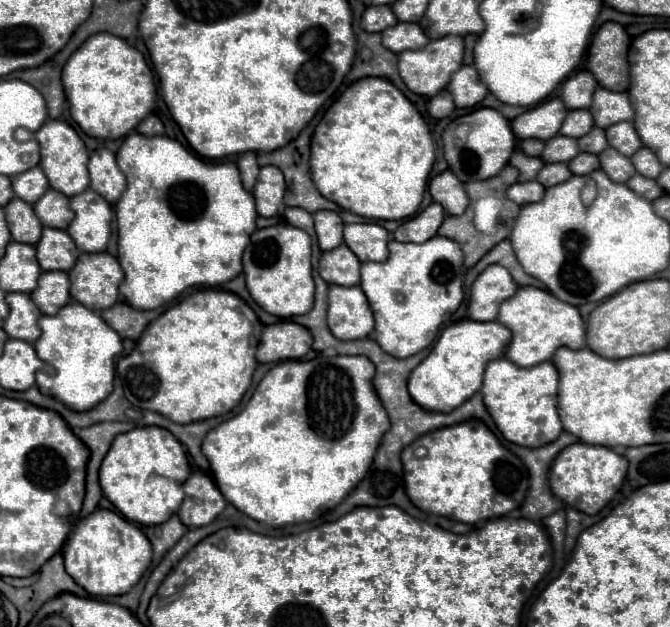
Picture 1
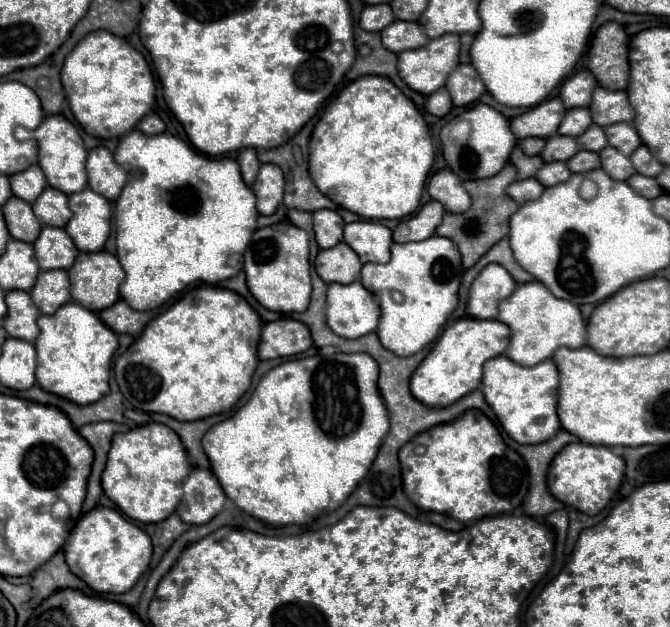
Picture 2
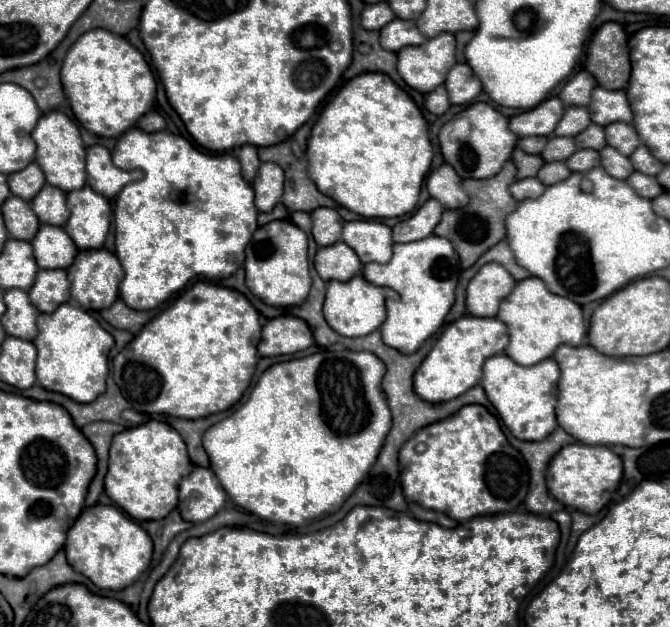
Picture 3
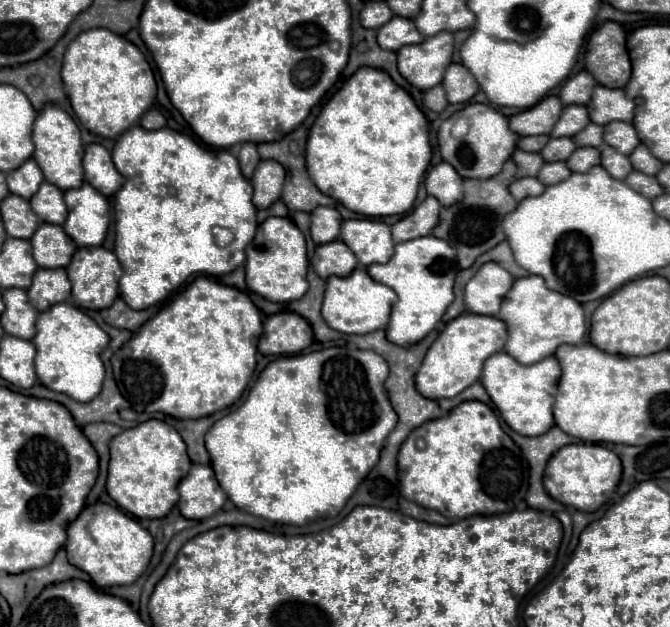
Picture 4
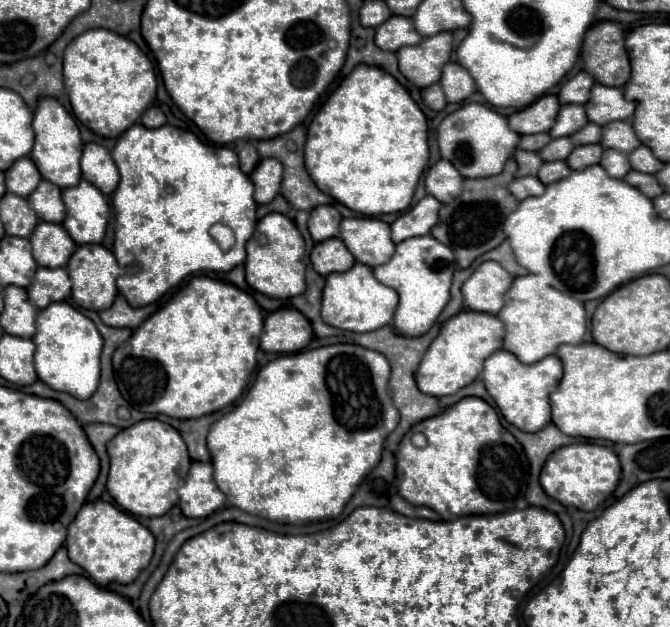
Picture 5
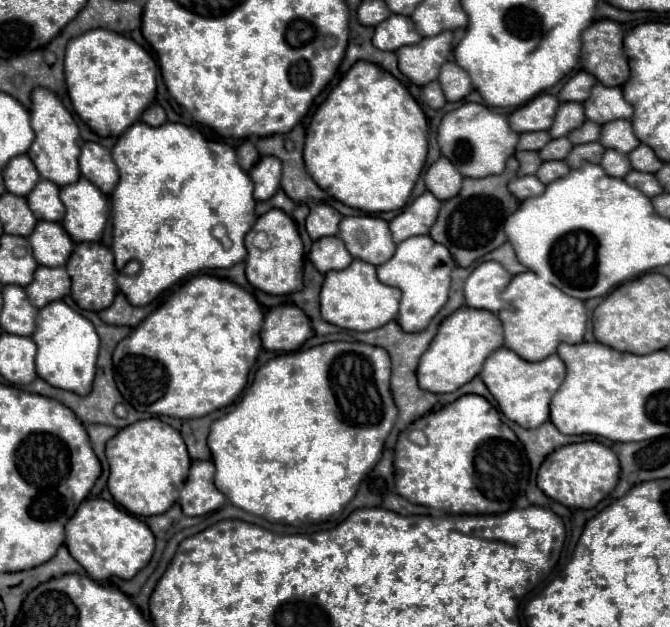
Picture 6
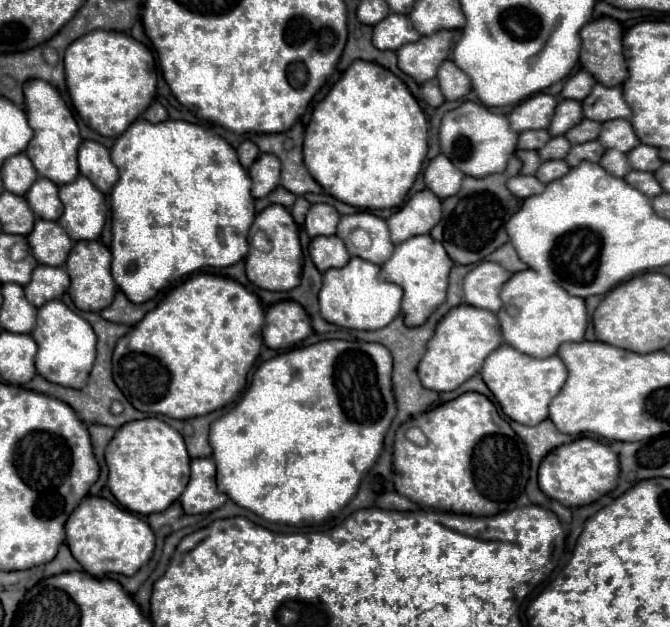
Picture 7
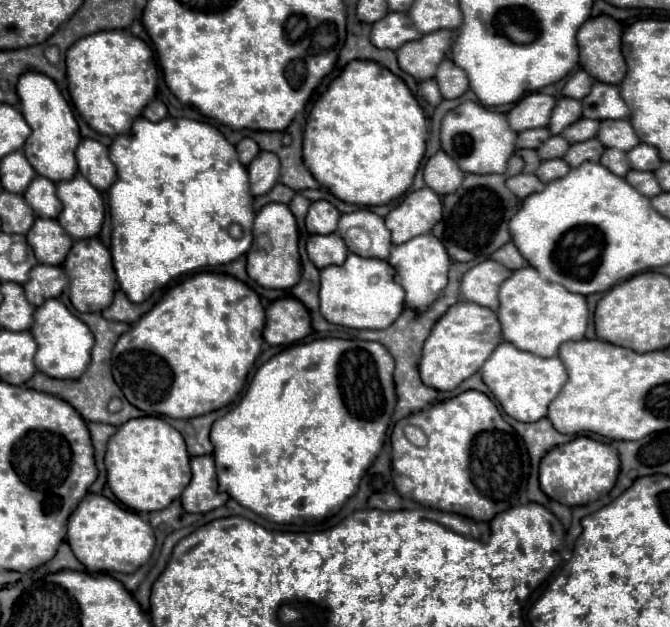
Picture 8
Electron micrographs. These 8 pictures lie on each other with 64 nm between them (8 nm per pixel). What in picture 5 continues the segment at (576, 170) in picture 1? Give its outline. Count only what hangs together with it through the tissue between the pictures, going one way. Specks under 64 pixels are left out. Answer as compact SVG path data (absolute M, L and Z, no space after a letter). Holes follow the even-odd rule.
M586 144L586 146L576 146L566 162L572 170L584 170L588 166L600 164L600 158L602 158L602 146L600 144Z

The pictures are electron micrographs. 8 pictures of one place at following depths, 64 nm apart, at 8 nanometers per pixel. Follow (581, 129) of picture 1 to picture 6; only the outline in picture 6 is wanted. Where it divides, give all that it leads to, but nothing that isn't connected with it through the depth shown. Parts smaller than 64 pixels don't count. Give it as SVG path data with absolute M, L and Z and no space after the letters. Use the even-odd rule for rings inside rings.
M560 104L558 112L556 112L556 120L550 128L550 136L562 138L562 136L570 134L572 130L580 128L584 124L584 120L586 120L586 116L584 116L582 104Z

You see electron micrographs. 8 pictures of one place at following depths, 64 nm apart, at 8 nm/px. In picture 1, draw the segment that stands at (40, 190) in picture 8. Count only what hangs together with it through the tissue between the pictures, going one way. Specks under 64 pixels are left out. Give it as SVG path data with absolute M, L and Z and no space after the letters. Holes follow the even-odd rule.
M52 188L34 204L34 212L40 218L40 222L50 228L66 230L68 224L72 222L72 210L68 198Z

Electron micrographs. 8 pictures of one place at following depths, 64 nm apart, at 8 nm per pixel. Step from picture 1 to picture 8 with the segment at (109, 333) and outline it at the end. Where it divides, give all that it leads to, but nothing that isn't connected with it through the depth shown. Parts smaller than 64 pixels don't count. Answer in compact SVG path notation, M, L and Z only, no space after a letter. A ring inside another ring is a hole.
M52 298L46 300L40 308L36 308L34 326L30 332L38 344L34 360L38 372L58 380L78 380L86 372L90 364L90 352L94 346L94 336L90 328L80 318L76 318L60 300Z

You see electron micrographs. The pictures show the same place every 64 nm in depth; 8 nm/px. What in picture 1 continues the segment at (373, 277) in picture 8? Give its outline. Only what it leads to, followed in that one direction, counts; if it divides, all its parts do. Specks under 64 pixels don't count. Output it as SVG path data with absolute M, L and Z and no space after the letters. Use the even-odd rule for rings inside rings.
M330 286L328 328L338 340L358 340L372 332L372 310L360 286Z

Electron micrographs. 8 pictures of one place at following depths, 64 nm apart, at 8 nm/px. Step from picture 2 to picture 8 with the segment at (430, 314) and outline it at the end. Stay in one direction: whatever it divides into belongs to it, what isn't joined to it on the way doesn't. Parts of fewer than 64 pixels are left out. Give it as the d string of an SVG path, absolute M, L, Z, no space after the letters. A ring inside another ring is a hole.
M424 234L424 236L416 236L416 238L412 238L412 240L404 242L404 244L394 246L392 252L390 252L388 264L396 270L394 280L406 292L404 304L408 308L412 308L416 314L422 314L424 310L430 308L430 304L446 288L446 284L448 284L448 268L450 268L452 260L446 254L444 244L440 244L440 240L436 240L436 236Z

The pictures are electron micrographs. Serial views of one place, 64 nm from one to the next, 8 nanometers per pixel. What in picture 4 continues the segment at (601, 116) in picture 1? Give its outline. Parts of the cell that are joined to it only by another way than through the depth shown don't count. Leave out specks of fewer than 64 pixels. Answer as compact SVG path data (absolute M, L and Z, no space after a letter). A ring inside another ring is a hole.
M596 86L592 92L592 100L588 104L590 120L594 124L608 124L614 120L632 122L632 100L624 96L624 90Z

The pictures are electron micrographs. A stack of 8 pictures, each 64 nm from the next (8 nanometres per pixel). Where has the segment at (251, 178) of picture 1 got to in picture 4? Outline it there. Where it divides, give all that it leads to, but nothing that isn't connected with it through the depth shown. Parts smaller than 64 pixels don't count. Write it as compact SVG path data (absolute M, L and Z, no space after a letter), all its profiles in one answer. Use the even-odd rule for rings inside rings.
M242 144L240 152L238 152L238 160L240 160L240 168L242 168L244 176L250 178L260 162L260 156L256 152L256 144Z

